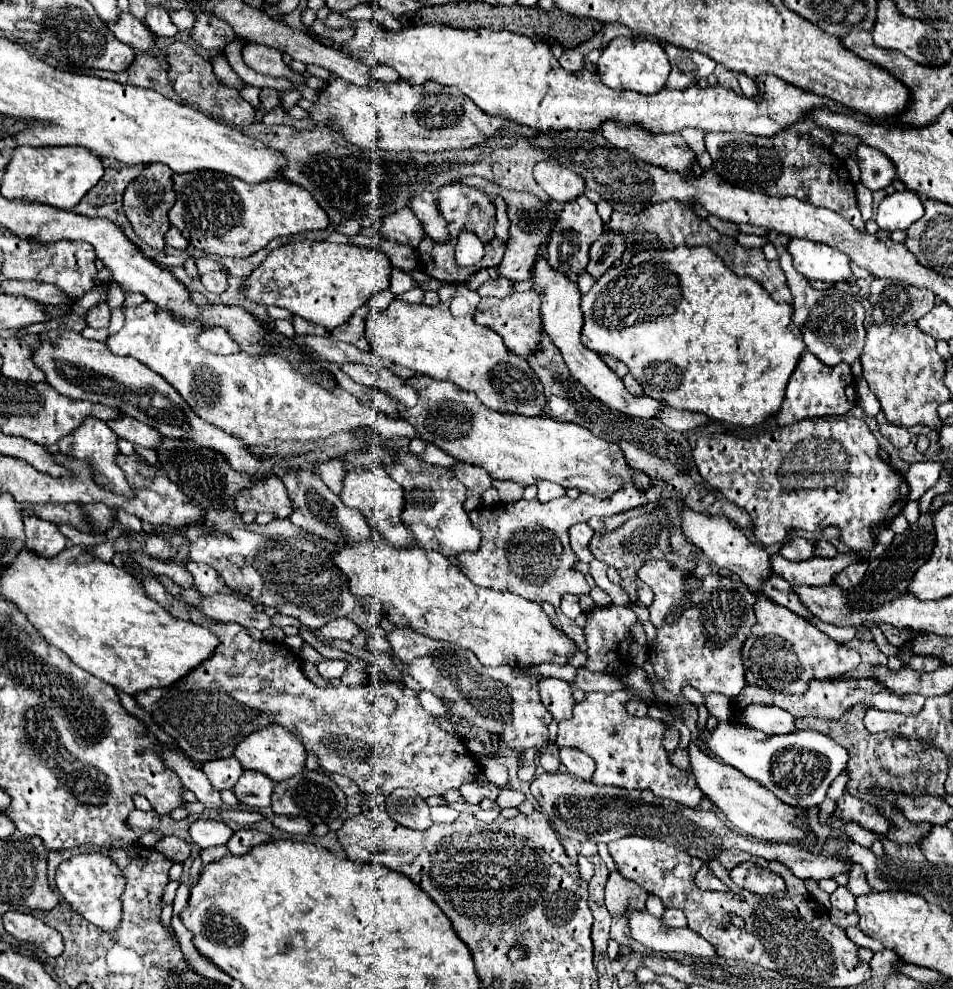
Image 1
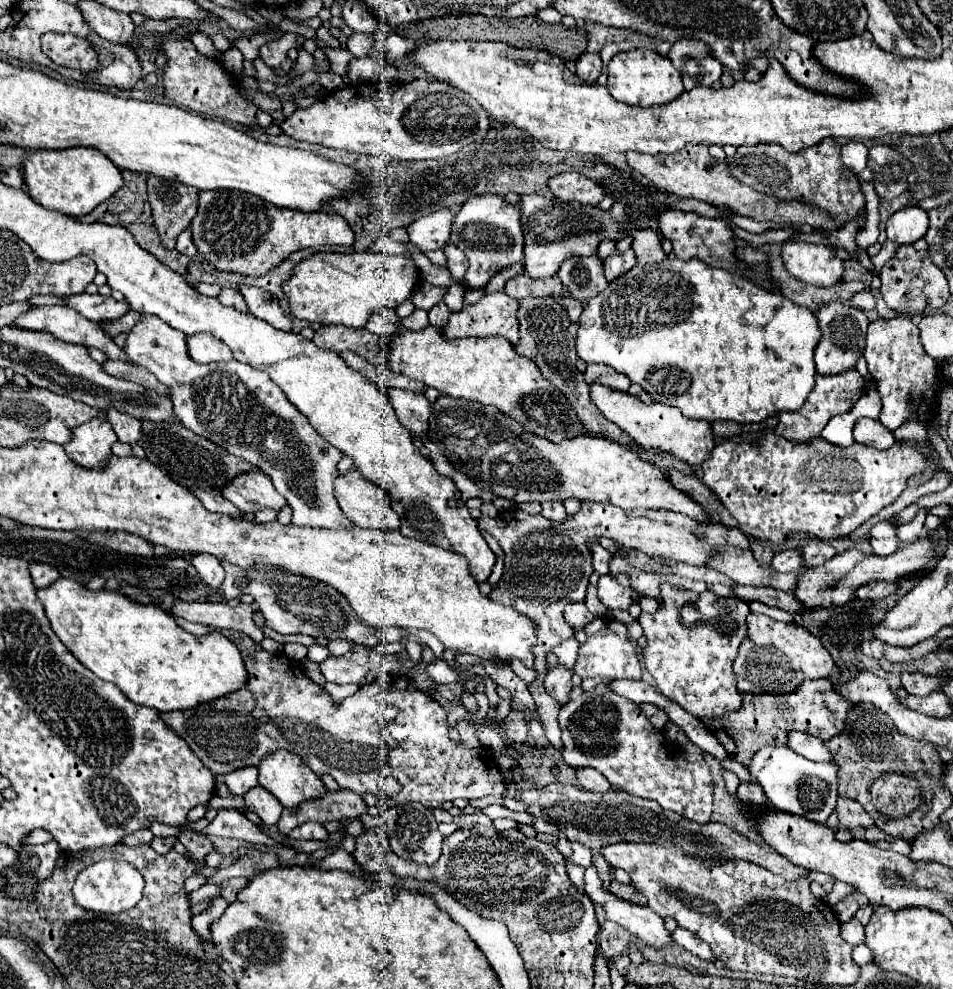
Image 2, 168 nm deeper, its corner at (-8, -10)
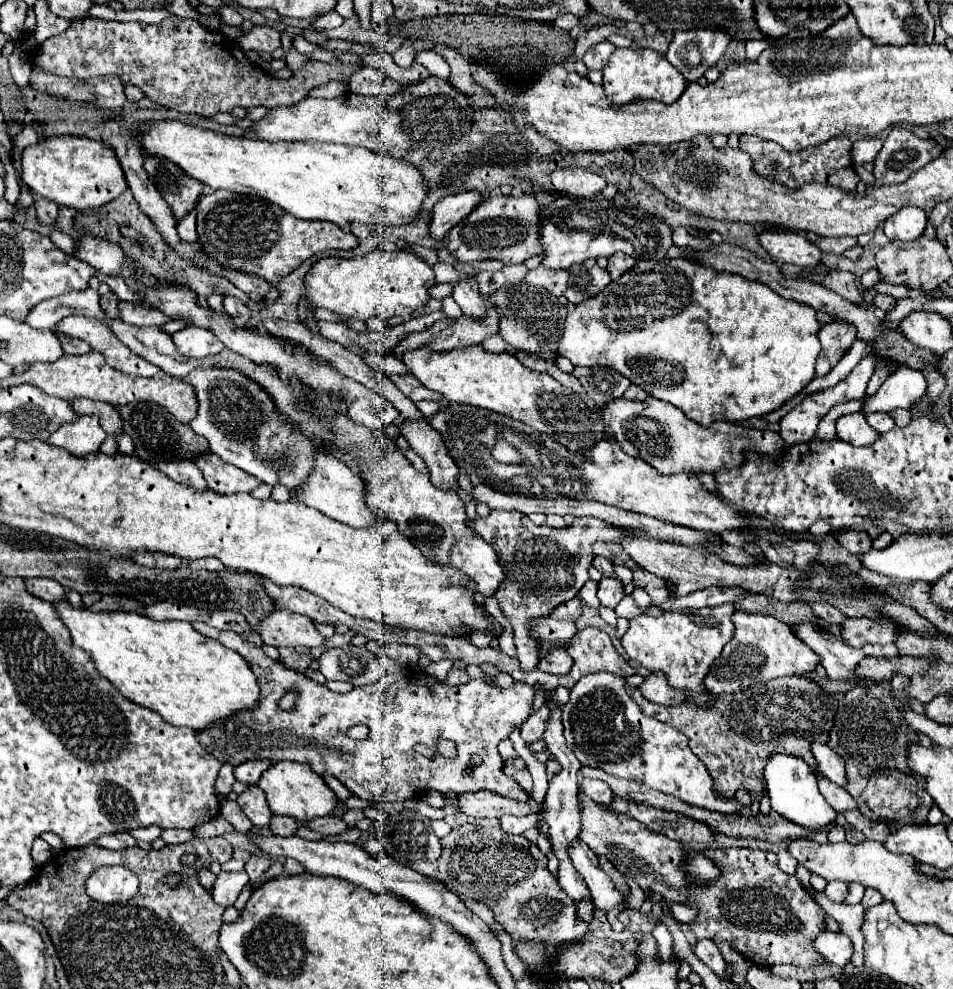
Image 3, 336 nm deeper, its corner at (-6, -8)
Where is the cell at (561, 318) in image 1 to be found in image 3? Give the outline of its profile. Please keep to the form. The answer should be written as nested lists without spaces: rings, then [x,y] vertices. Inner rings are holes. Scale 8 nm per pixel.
[[[619,398],[603,406],[603,422],[611,428],[617,442],[629,456],[637,456],[657,468],[661,474],[675,472],[709,472],[719,468],[733,468],[743,462],[745,450],[759,450],[761,454],[783,454],[785,442],[777,432],[771,430],[751,430],[731,422],[713,422],[711,426],[701,426],[691,422],[679,408],[669,402],[647,398],[643,402],[633,402]],[[647,418],[647,420],[633,420]]]

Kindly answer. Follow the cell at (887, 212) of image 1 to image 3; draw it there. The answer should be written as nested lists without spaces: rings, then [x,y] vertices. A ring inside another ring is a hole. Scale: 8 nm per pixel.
[[[907,206],[899,210],[899,214],[893,214],[891,218],[887,218],[883,226],[889,240],[915,240],[923,234],[925,224],[927,224],[925,210]]]

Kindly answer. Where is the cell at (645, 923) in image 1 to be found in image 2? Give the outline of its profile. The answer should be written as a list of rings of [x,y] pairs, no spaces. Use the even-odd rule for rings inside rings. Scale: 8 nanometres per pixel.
[[[595,866],[585,868],[585,894],[589,894],[595,906],[603,908],[607,920],[621,924],[635,938],[657,948],[673,940],[667,928],[663,926],[663,918],[657,916],[649,906],[637,906],[637,904],[625,902],[623,898],[605,890],[603,880],[599,878]]]

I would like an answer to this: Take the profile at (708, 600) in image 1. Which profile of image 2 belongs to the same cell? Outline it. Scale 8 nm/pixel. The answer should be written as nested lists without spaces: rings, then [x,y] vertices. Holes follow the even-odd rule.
[[[669,582],[661,584],[661,608],[655,614],[641,614],[637,618],[647,638],[647,646],[643,650],[643,662],[647,672],[655,678],[659,692],[677,702],[683,710],[687,710],[695,718],[705,716],[717,718],[741,708],[741,694],[735,688],[737,680],[731,664],[737,656],[741,642],[747,636],[745,618],[749,612],[751,612],[749,604],[735,598],[717,598],[711,590],[697,594],[691,590],[679,590]]]

